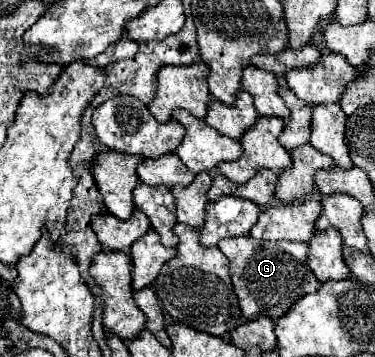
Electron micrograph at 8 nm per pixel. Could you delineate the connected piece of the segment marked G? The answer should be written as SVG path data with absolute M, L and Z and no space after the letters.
M227 237L217 243L217 247L229 259L229 275L233 281L233 291L239 299L239 309L247 319L255 315L265 315L277 321L295 299L313 293L319 281L307 269L307 245L297 241L261 241L253 237Z

